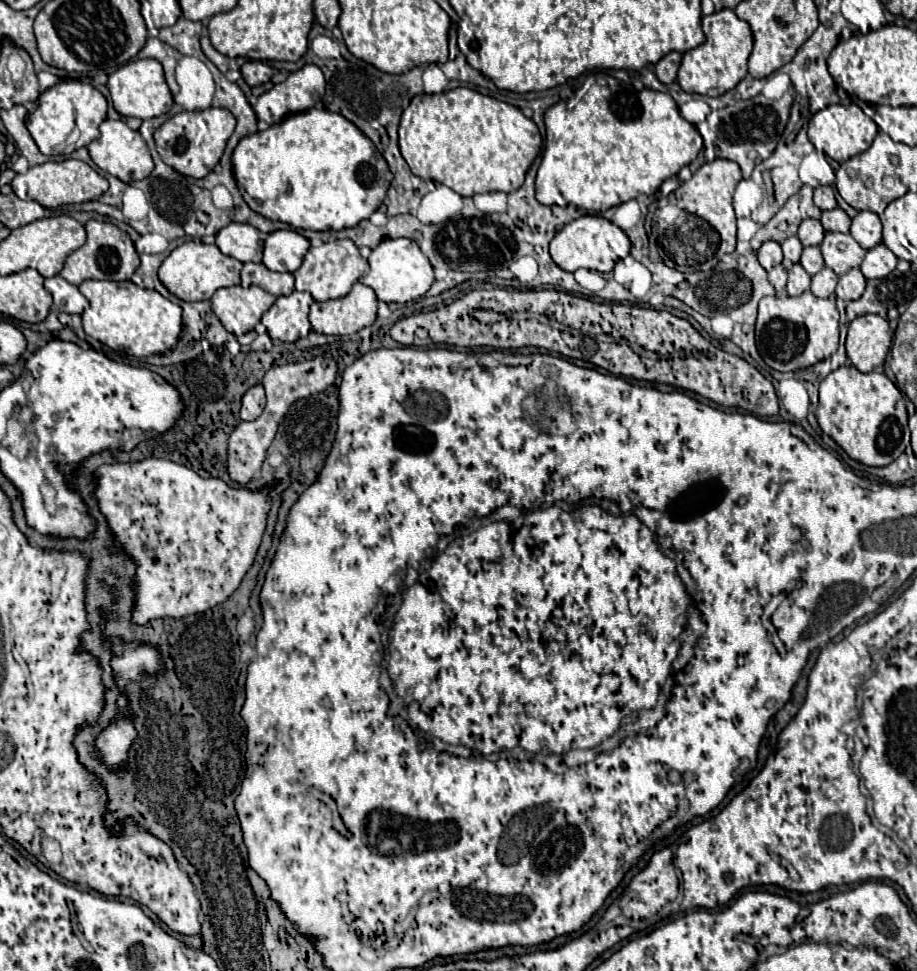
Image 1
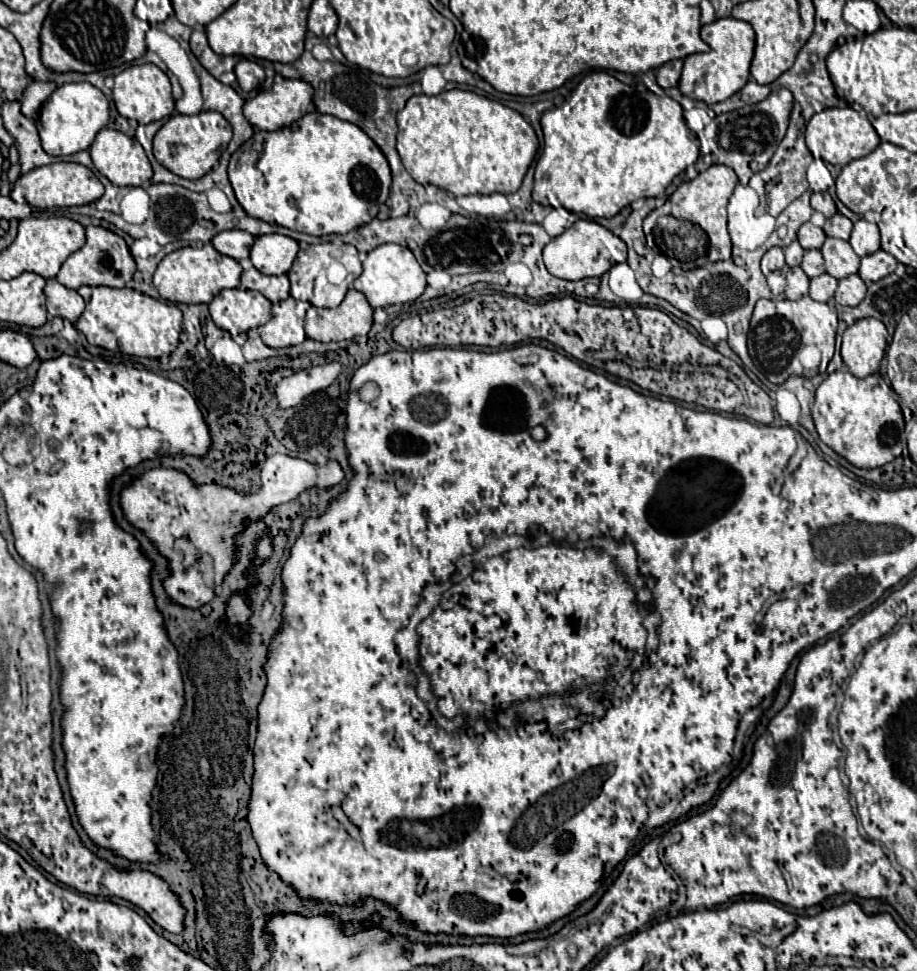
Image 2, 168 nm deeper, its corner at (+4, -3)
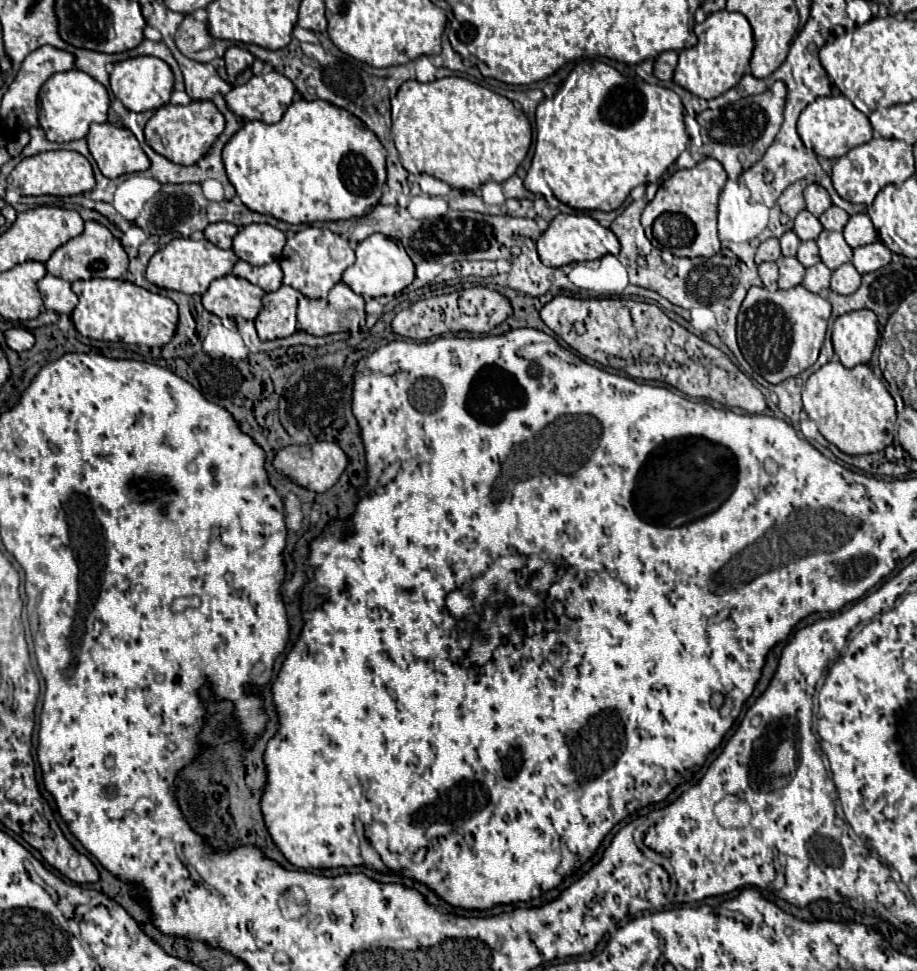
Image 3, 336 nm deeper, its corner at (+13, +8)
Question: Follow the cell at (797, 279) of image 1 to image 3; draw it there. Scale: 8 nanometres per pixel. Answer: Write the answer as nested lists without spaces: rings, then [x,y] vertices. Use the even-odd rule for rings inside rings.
[[[788,256],[788,258],[780,258],[778,260],[778,268],[780,268],[780,278],[778,278],[778,286],[780,288],[792,288],[792,286],[798,286],[804,278],[804,266]]]

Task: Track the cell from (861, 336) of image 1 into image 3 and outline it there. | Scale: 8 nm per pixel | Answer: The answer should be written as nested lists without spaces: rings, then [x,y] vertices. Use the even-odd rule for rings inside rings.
[[[854,310],[834,320],[832,344],[846,368],[870,362],[878,336],[878,320],[872,310]]]

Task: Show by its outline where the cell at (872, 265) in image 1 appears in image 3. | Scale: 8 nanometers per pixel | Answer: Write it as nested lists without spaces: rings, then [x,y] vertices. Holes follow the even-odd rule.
[[[876,240],[872,244],[854,248],[852,264],[860,274],[866,274],[866,272],[874,272],[874,270],[886,266],[890,262],[890,256],[892,256],[892,252],[886,248],[886,244]]]

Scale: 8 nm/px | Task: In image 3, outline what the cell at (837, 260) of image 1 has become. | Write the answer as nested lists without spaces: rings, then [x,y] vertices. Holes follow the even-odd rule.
[[[822,230],[818,240],[816,240],[818,248],[820,248],[820,258],[822,262],[830,268],[836,270],[838,266],[846,264],[852,260],[852,248],[846,244],[842,232],[830,232],[830,230]]]

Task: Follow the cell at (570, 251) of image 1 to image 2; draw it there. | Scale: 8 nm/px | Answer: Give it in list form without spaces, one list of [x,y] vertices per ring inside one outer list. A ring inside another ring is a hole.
[[[579,219],[569,229],[565,229],[559,237],[551,239],[549,245],[545,245],[543,261],[547,271],[559,279],[579,281],[585,277],[601,277],[613,265],[627,261],[627,245],[603,225],[589,219]]]

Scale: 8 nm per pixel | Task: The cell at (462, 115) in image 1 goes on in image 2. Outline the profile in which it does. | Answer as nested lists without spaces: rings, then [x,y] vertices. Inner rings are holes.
[[[463,89],[443,91],[435,97],[413,95],[407,105],[397,113],[397,151],[407,173],[421,185],[437,185],[455,197],[471,193],[515,193],[521,187],[521,181],[532,165],[539,141],[533,127],[517,111],[491,101],[483,95]]]

